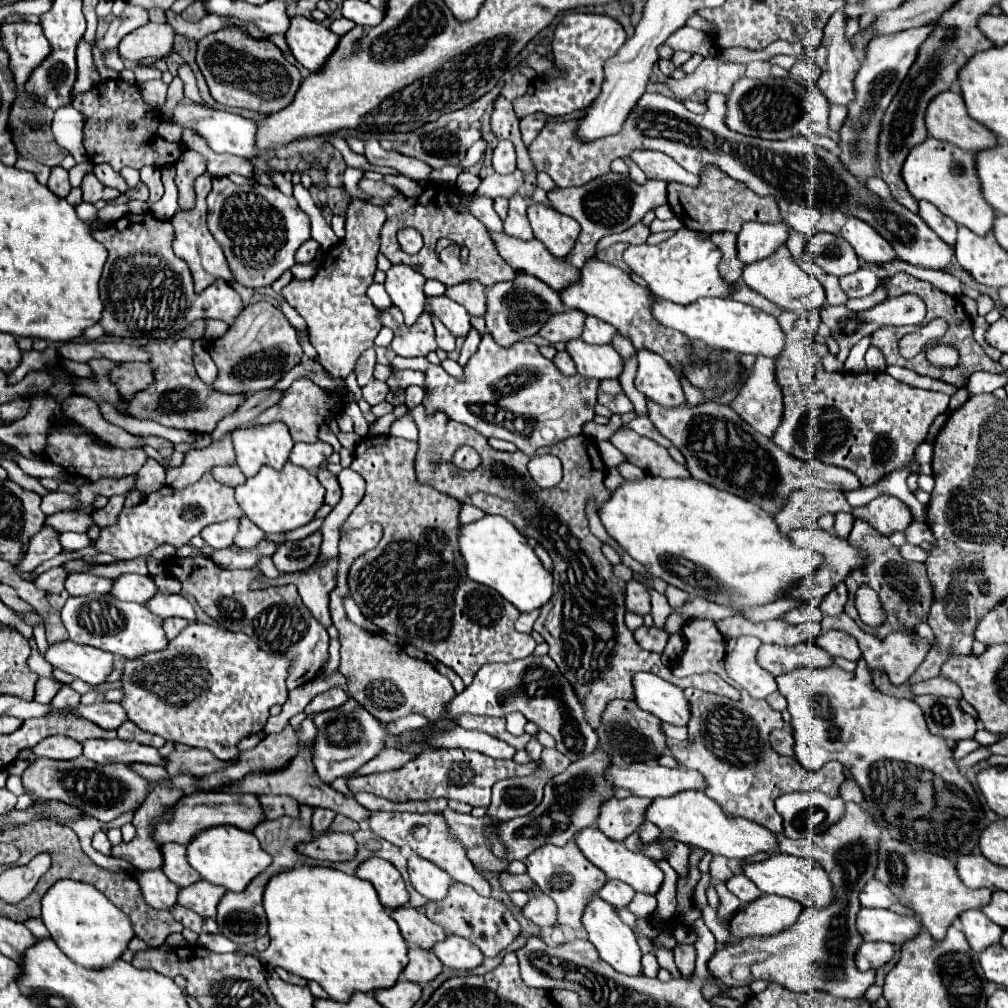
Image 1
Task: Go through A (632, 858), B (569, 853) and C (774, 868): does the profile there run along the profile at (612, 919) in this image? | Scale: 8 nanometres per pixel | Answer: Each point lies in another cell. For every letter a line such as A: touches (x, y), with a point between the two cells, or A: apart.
A: apart
B: touches (584, 911)
C: apart

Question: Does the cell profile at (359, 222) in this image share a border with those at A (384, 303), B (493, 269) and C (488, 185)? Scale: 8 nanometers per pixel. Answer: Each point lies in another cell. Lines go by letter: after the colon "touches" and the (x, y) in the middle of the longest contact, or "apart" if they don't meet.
A: touches (370, 298)
B: touches (382, 227)
C: apart

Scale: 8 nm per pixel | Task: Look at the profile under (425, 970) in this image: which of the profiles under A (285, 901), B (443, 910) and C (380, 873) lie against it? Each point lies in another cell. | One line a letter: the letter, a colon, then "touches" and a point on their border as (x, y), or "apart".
A: touches (407, 964)
B: apart
C: apart

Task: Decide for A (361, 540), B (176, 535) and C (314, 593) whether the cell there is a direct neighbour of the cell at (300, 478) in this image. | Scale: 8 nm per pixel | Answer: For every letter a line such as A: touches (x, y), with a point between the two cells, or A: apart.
A: apart
B: touches (238, 502)
C: apart

